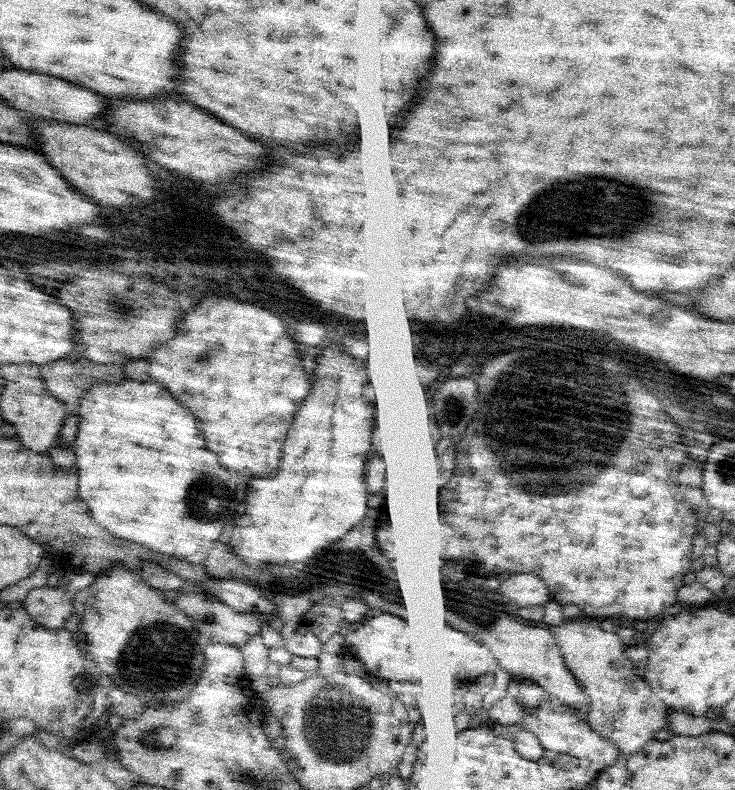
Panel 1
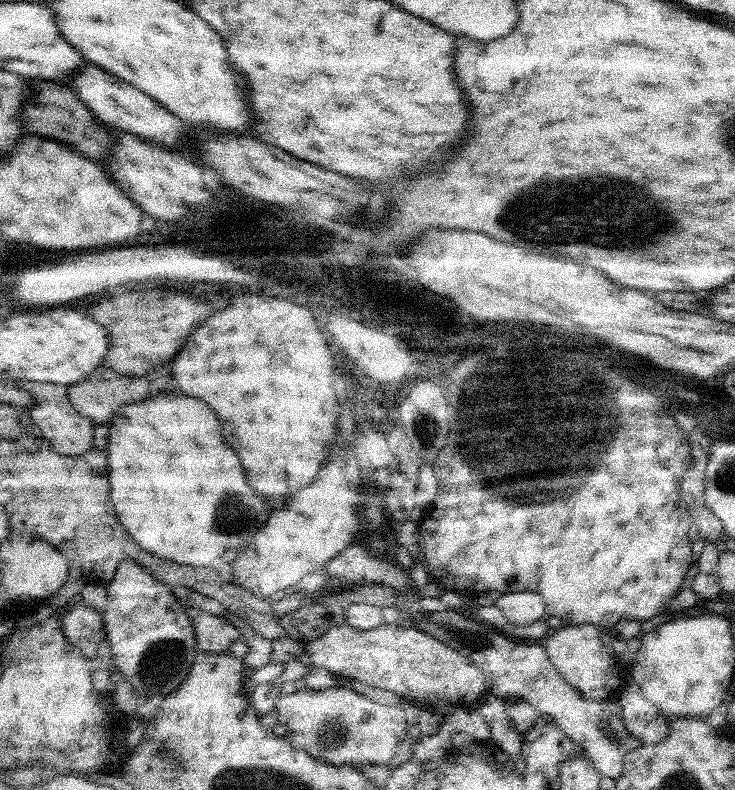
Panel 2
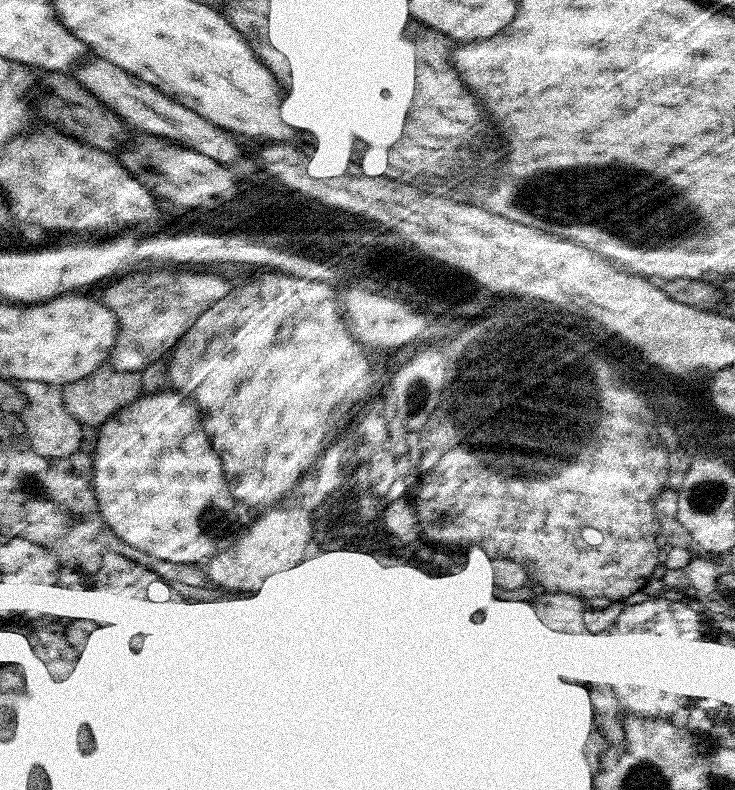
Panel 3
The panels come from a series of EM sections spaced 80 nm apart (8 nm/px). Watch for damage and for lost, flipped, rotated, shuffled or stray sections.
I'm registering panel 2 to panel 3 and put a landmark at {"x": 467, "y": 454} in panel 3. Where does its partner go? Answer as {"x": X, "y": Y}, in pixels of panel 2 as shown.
{"x": 486, "y": 491}

